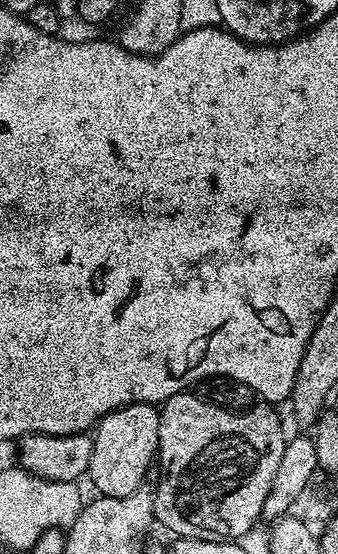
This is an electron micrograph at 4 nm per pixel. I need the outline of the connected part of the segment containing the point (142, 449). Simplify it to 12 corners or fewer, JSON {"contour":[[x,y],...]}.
{"contour":[[152,401],[118,406],[92,431],[88,481],[102,498],[146,485],[159,451]]}

